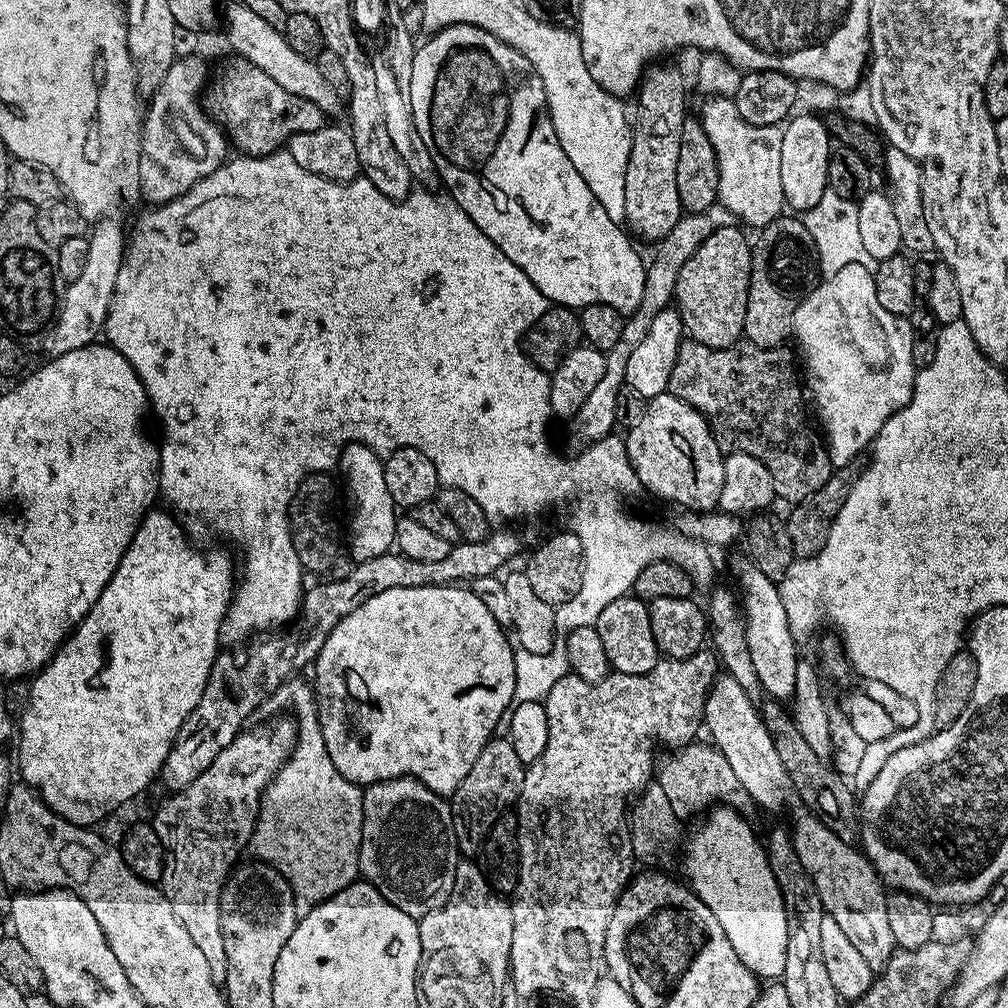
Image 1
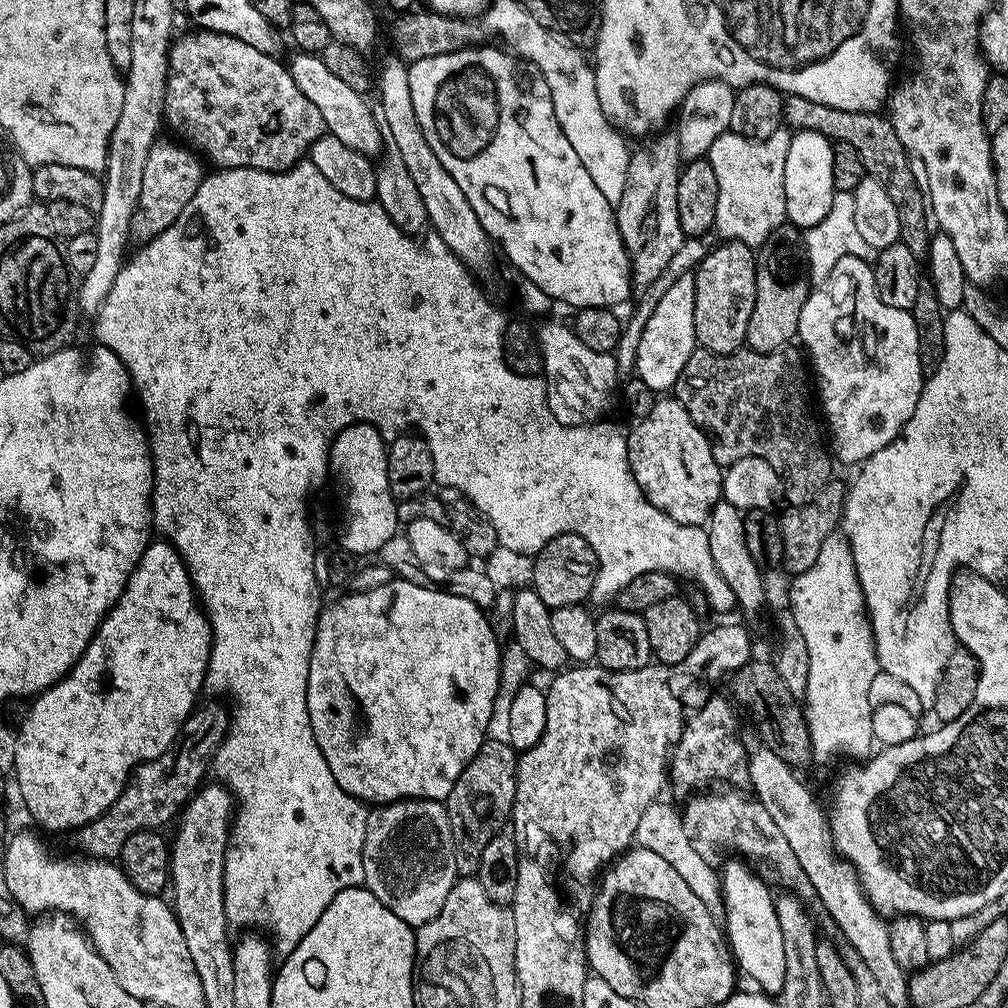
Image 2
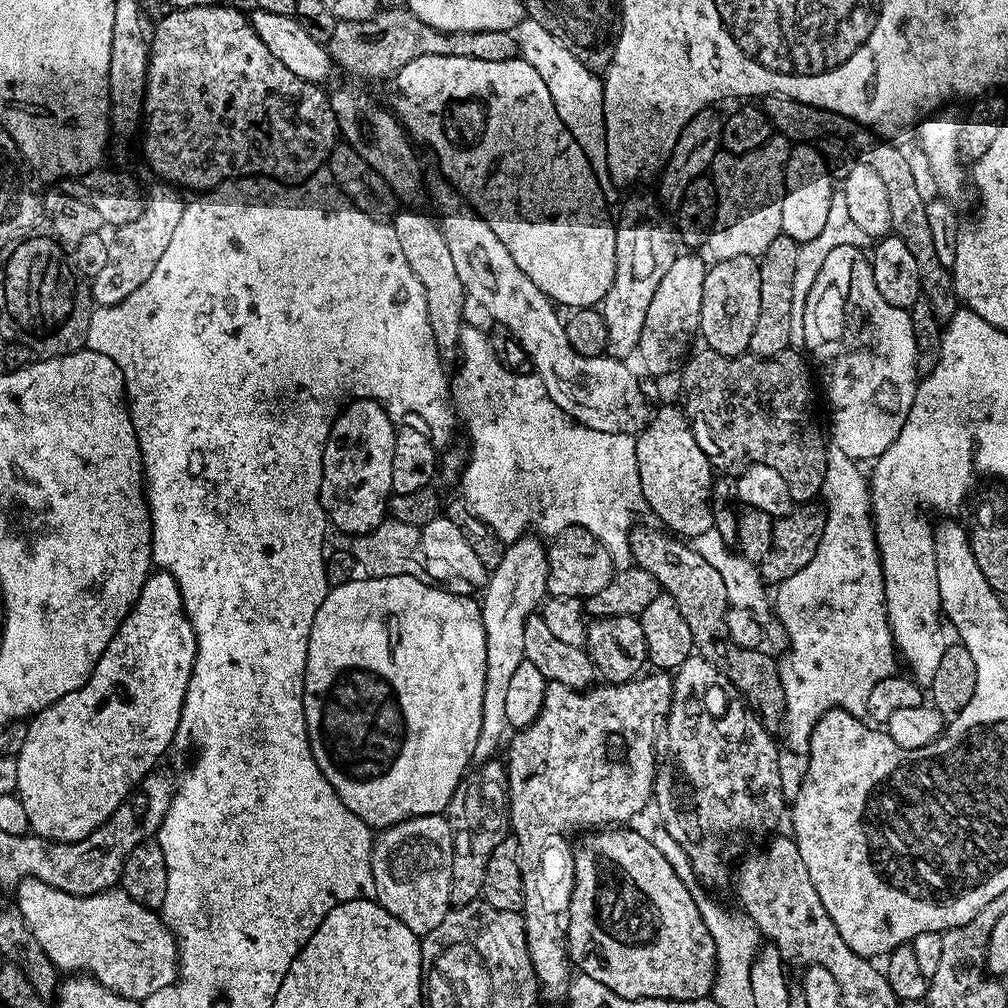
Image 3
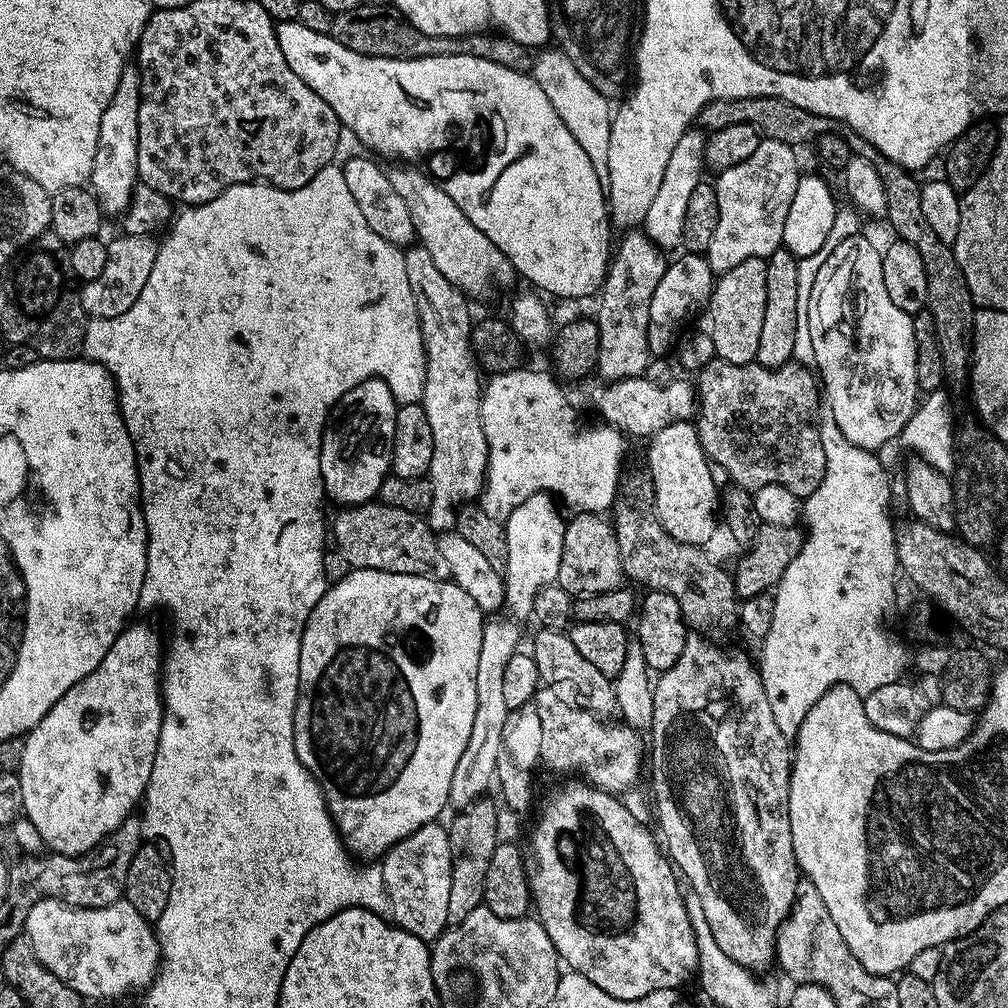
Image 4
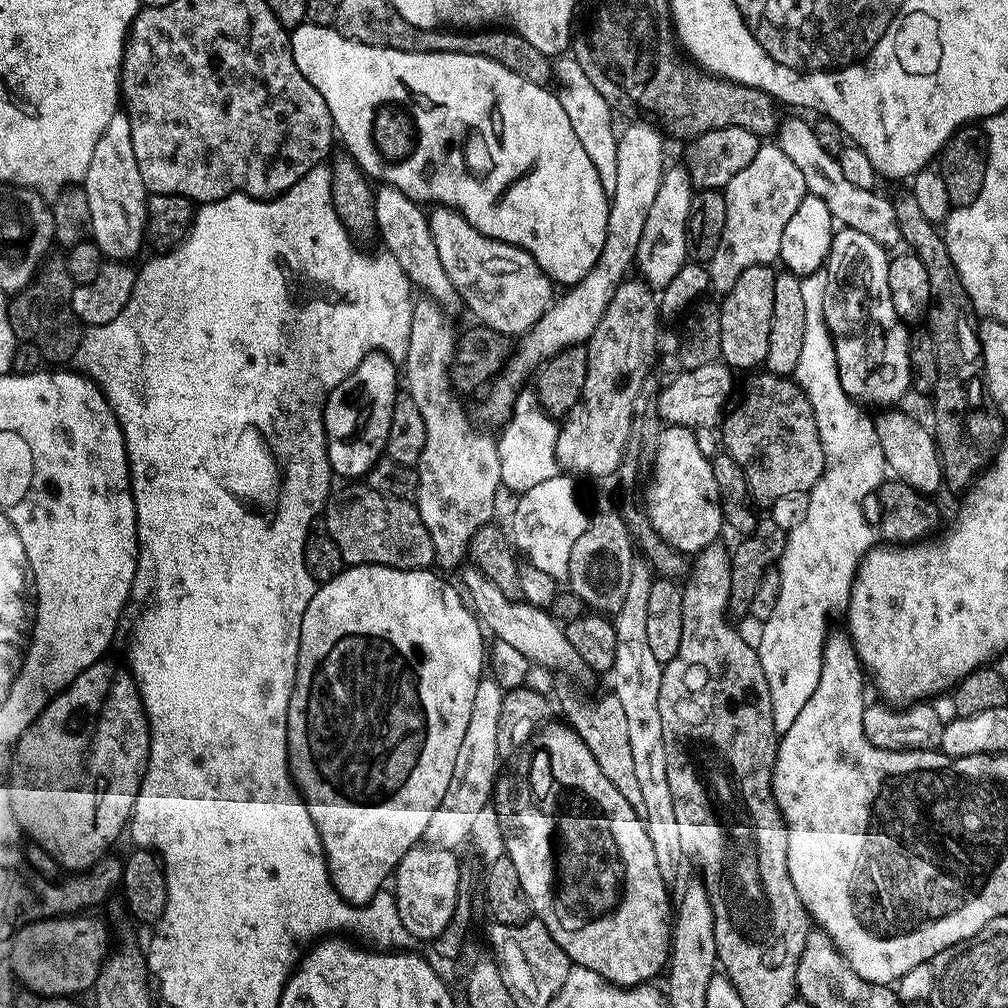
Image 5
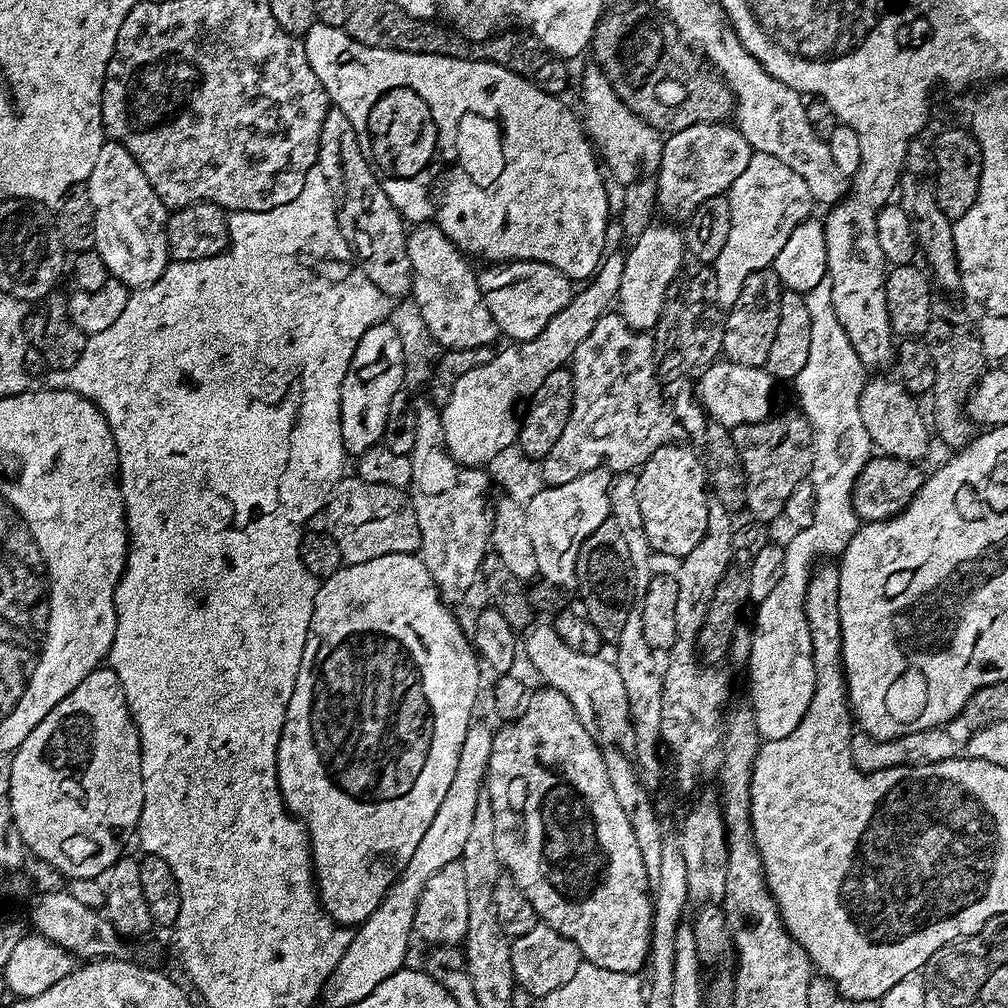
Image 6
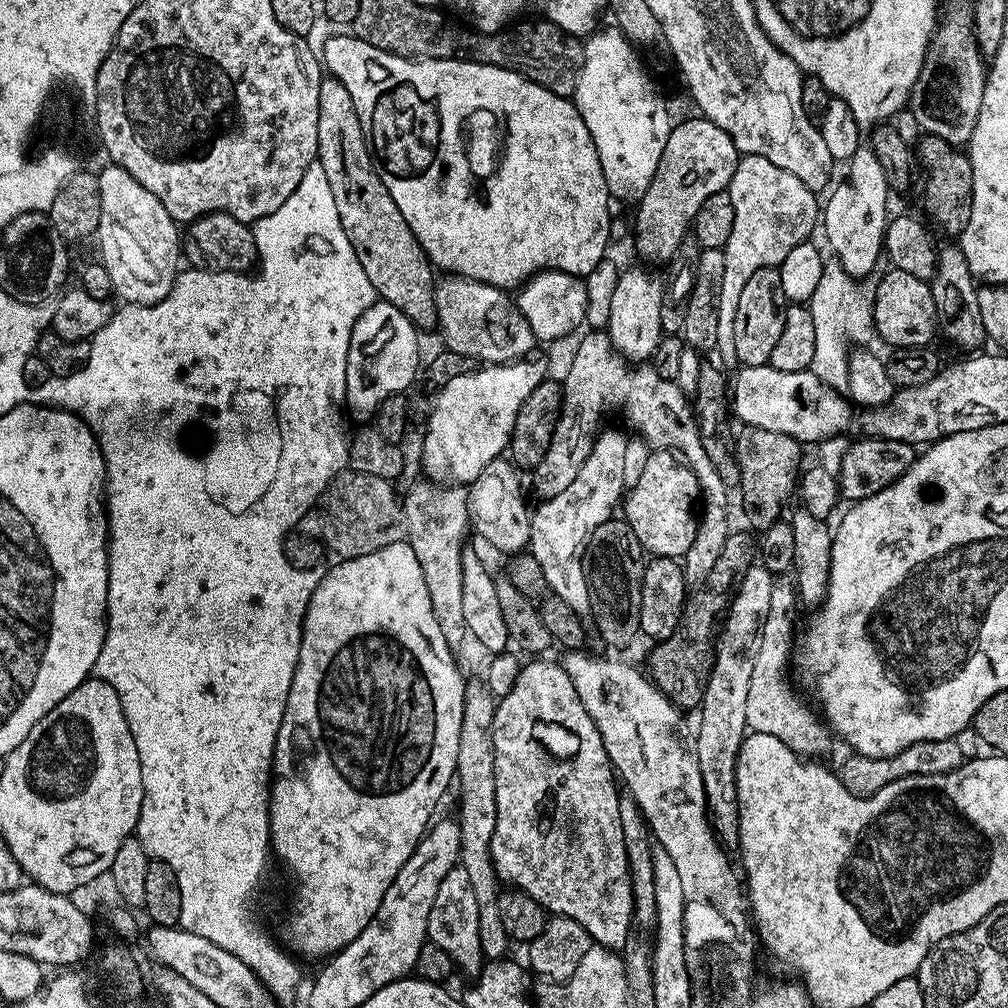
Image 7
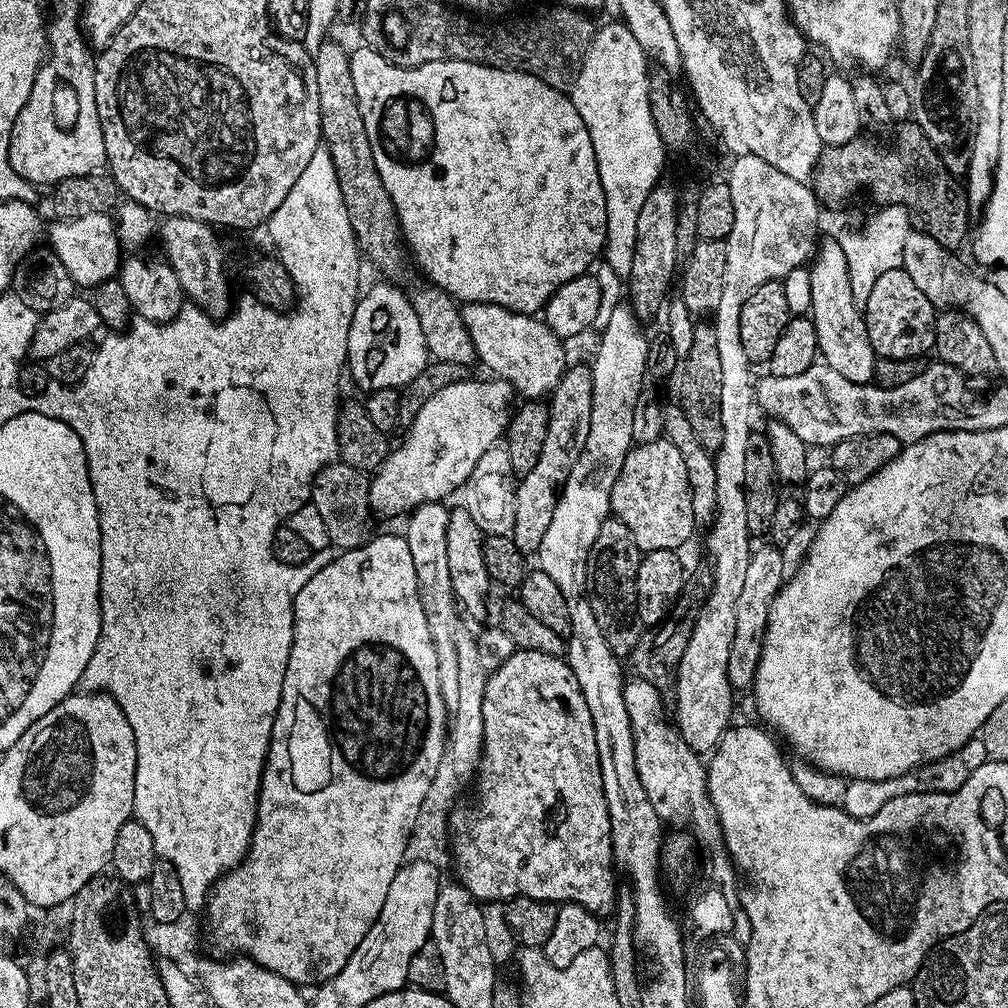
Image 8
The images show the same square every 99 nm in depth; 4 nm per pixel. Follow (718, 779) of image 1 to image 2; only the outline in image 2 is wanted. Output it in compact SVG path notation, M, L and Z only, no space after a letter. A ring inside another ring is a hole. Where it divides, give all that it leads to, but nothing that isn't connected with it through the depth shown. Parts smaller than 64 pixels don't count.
M704 790L701 791L699 794L692 794L687 797L683 801L684 806L682 805L682 811L680 813L681 820L682 820L682 826L685 827L686 830L686 837L690 838L690 843L692 846L694 846L695 850L698 850L699 854L702 854L702 857L708 861L715 861L716 858L716 851L719 850L719 848L733 848L735 855L737 857L743 858L757 873L763 874L769 881L777 880L780 884L785 884L785 889L791 890L795 895L799 896L801 900L808 902L813 899L816 895L816 891L814 890L814 886L810 882L810 878L806 878L806 870L802 870L802 866L798 862L798 858L794 854L794 850L790 850L790 845L786 843L786 838L782 834L782 829L777 826L777 824L774 822L774 818L770 818L770 810L766 810L766 806L762 806L760 804L760 801L753 798L751 795L743 796L743 791L740 790L724 790L728 792L708 792L712 790Z

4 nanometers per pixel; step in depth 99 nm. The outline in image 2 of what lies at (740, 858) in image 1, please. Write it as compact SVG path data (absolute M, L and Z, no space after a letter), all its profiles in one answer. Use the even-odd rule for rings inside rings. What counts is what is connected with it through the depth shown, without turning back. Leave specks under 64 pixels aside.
M732 858L732 861L722 868L722 885L724 894L724 917L722 920L726 925L726 939L733 961L738 963L739 971L743 975L745 972L756 983L753 985L759 991L765 994L778 994L782 990L782 982L786 982L786 957L782 951L782 930L778 926L774 896L773 893L768 893L767 886L769 887L769 885L740 858Z

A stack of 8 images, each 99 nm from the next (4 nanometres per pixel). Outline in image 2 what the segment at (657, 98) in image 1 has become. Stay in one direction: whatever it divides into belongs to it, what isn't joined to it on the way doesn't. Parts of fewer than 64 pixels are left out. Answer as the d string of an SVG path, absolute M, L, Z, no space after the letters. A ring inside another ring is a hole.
M664 130L645 139L640 149L628 156L624 186L614 204L616 225L632 263L632 283L643 290L669 271L672 259L686 243L678 222L678 178L682 161L675 131ZM661 135L661 136L660 136ZM636 152L636 153L635 153Z

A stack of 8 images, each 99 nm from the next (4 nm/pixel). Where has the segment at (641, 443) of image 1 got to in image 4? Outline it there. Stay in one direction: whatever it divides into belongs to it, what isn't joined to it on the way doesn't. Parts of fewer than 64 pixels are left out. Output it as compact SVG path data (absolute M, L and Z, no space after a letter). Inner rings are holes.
M679 420L647 441L648 462L646 469L652 477L656 516L666 534L678 538L683 544L707 545L707 540L718 528L718 489L710 478L708 455L700 444L695 423Z

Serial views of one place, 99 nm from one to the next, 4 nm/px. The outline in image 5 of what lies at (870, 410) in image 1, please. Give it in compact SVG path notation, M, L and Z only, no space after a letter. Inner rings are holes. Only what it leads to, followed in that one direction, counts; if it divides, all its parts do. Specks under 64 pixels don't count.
M841 227L839 231L832 237L832 248L828 251L826 261L826 271L828 273L828 289L825 294L824 321L828 327L828 332L832 336L832 340L836 343L836 366L840 381L842 382L842 390L846 390L846 394L850 399L856 401L861 406L869 406L868 404L884 404L880 406L896 406L900 399L912 388L912 371L910 370L910 358L908 357L908 334L909 329L903 320L898 318L898 314L894 310L894 302L890 298L890 286L888 285L888 261L890 259L885 245L874 242L874 238L870 238L870 234L862 234L853 228Z

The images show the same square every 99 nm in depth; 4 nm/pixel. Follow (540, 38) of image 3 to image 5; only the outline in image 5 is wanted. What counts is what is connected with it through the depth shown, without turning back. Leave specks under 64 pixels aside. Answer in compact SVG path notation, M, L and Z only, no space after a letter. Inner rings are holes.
M565 54L555 61L554 91L558 102L562 102L562 110L566 110L566 118L570 118L570 126L574 126L574 134L578 134L578 142L582 142L582 150L586 150L590 162L594 162L594 170L598 170L598 178L602 178L602 190L606 190L611 198L614 182L618 182L618 128L612 125L614 111L594 90L593 83L586 78L585 71L572 54Z

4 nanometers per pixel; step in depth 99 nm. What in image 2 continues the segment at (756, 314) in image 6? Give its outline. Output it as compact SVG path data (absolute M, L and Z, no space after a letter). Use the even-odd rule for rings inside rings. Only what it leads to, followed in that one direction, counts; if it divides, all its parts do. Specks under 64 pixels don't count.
M729 240L727 242L720 242L720 245L705 258L700 264L700 269L694 272L694 279L696 281L696 301L694 302L694 322L692 327L696 343L703 351L713 352L715 356L728 356L731 352L739 352L745 347L748 338L748 327L750 326L750 314L754 310L754 302L756 301L756 258L753 249L746 244L739 244L736 240Z

